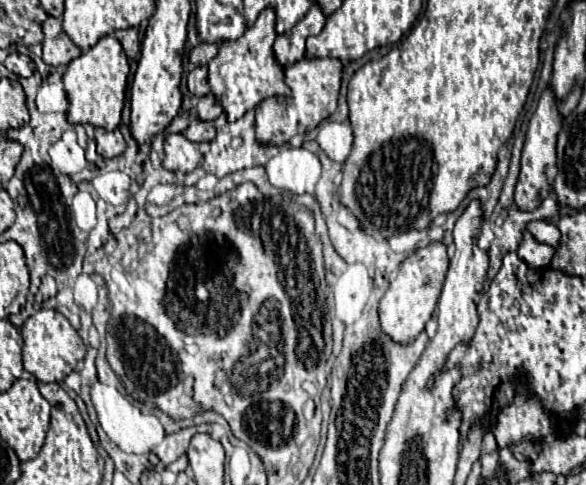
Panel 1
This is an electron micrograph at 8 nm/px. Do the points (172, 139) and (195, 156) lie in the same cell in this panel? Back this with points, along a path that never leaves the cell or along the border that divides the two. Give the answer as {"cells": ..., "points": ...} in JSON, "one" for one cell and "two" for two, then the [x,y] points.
{"cells":"one","points":[[186,145]]}

